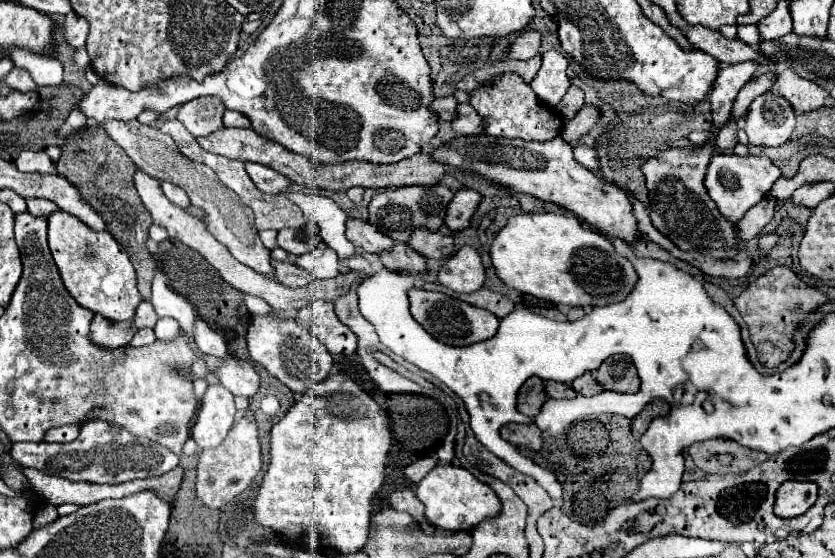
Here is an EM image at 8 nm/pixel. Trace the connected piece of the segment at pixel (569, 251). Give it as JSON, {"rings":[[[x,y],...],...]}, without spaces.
{"rings":[[[522,213],[508,221],[508,225],[498,233],[492,243],[492,265],[498,277],[512,289],[538,299],[552,301],[556,305],[568,307],[588,307],[588,305],[610,305],[624,301],[636,287],[636,271],[626,257],[620,257],[614,245],[576,217],[556,215],[556,213]]]}

